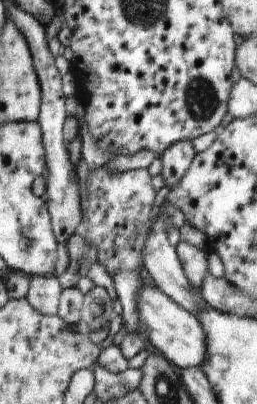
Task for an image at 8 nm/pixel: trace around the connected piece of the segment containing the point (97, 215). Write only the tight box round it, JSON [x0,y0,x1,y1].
[79,166,156,334]

